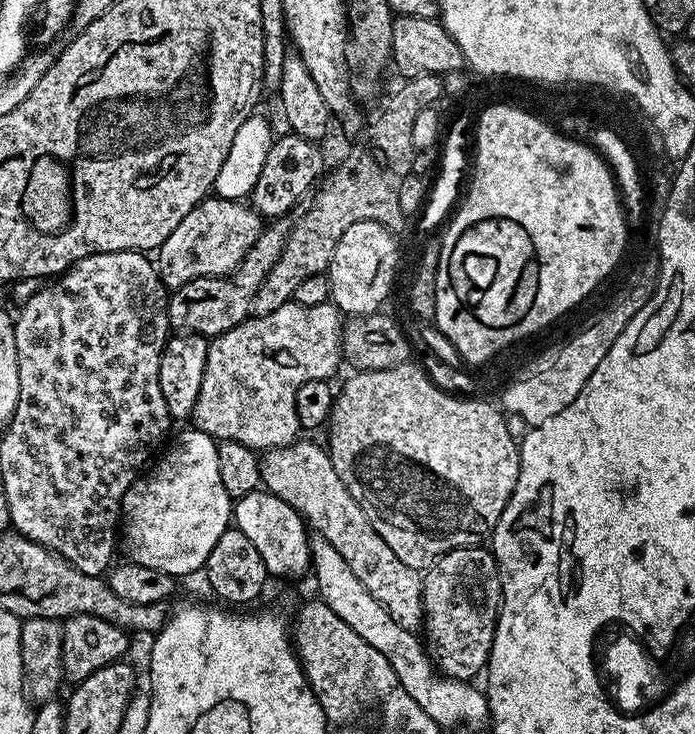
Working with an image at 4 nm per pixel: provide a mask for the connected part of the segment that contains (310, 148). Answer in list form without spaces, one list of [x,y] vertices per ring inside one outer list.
[[[287,134],[273,139],[272,148],[266,158],[262,172],[258,174],[257,184],[250,195],[251,207],[264,218],[280,218],[303,198],[308,187],[320,176],[324,168],[324,156],[320,153],[321,145],[315,140],[307,140],[295,134]]]

